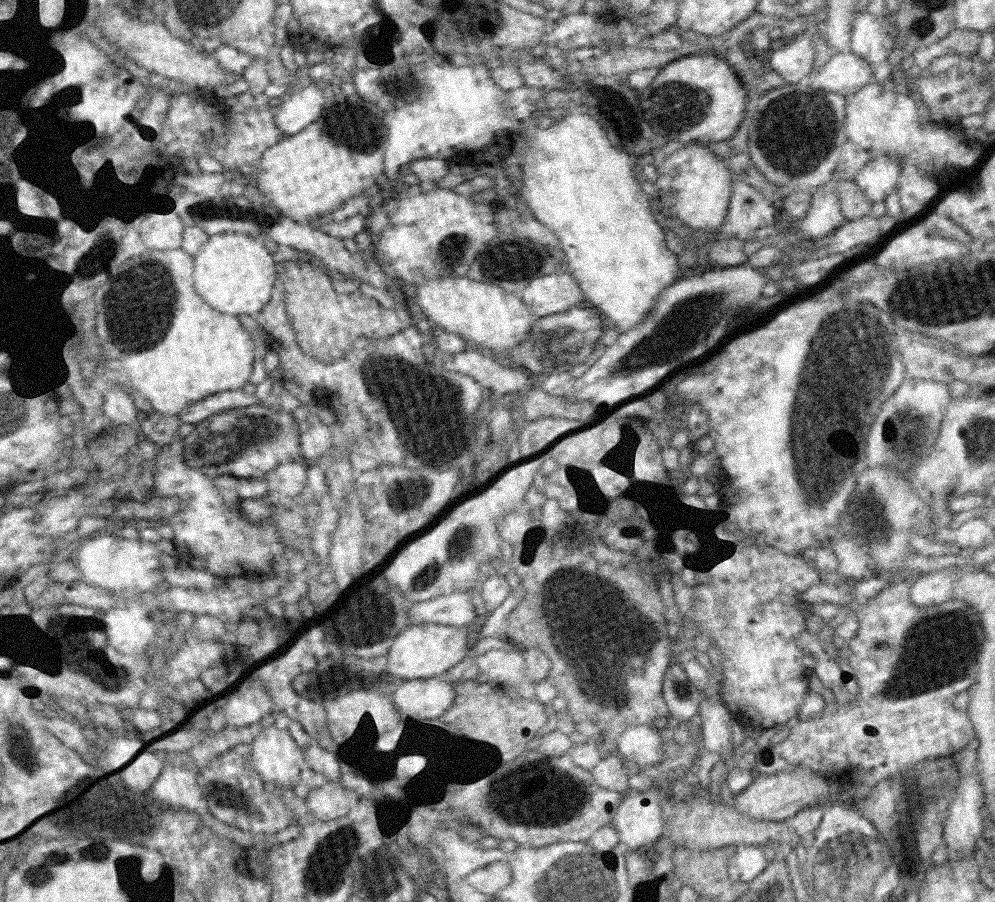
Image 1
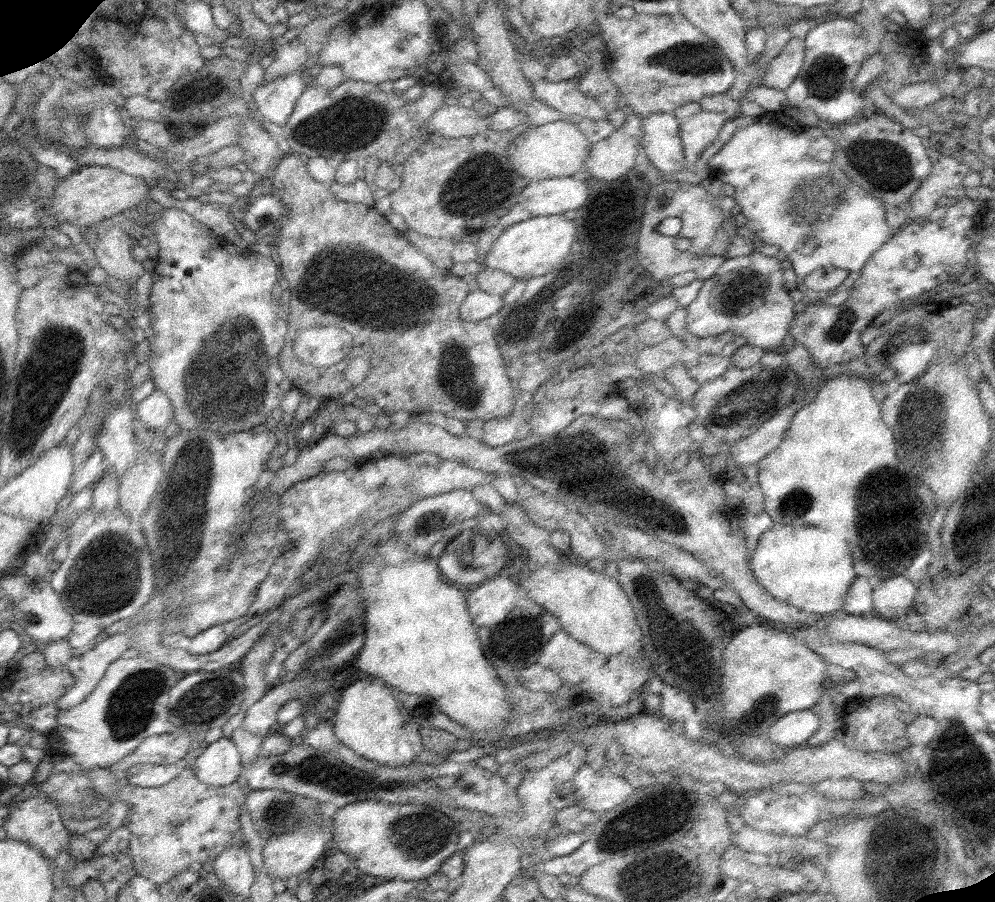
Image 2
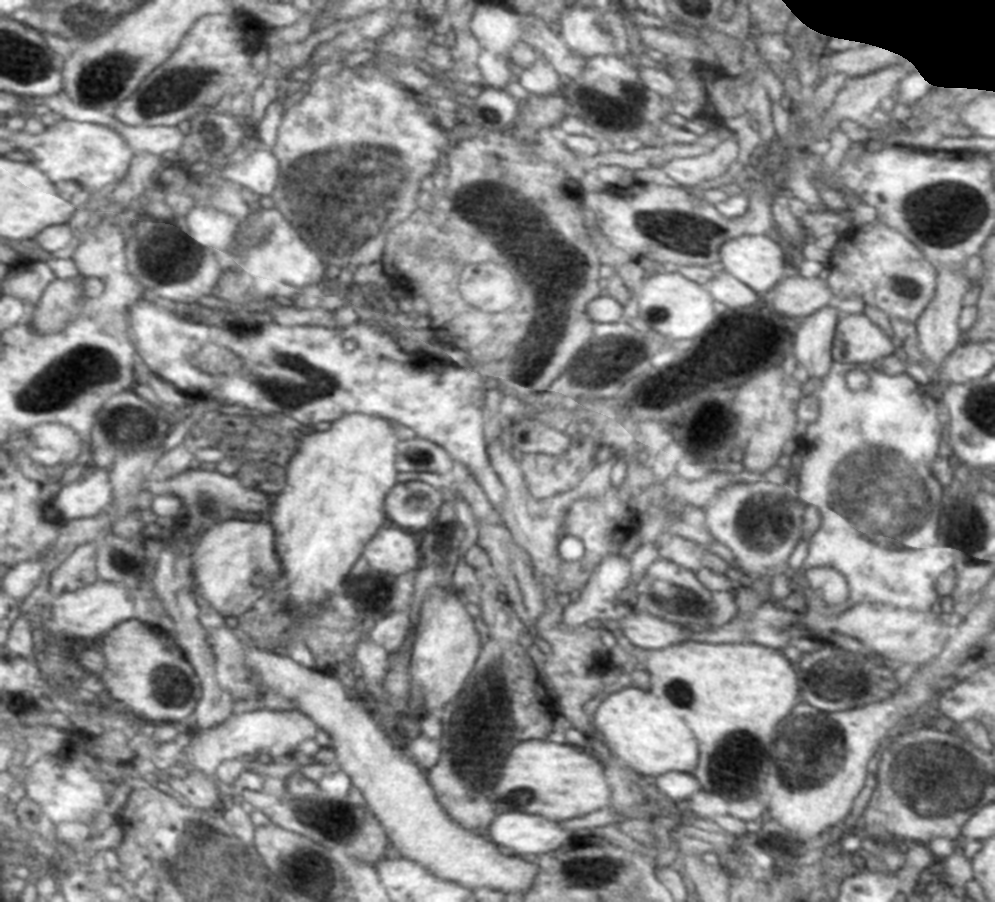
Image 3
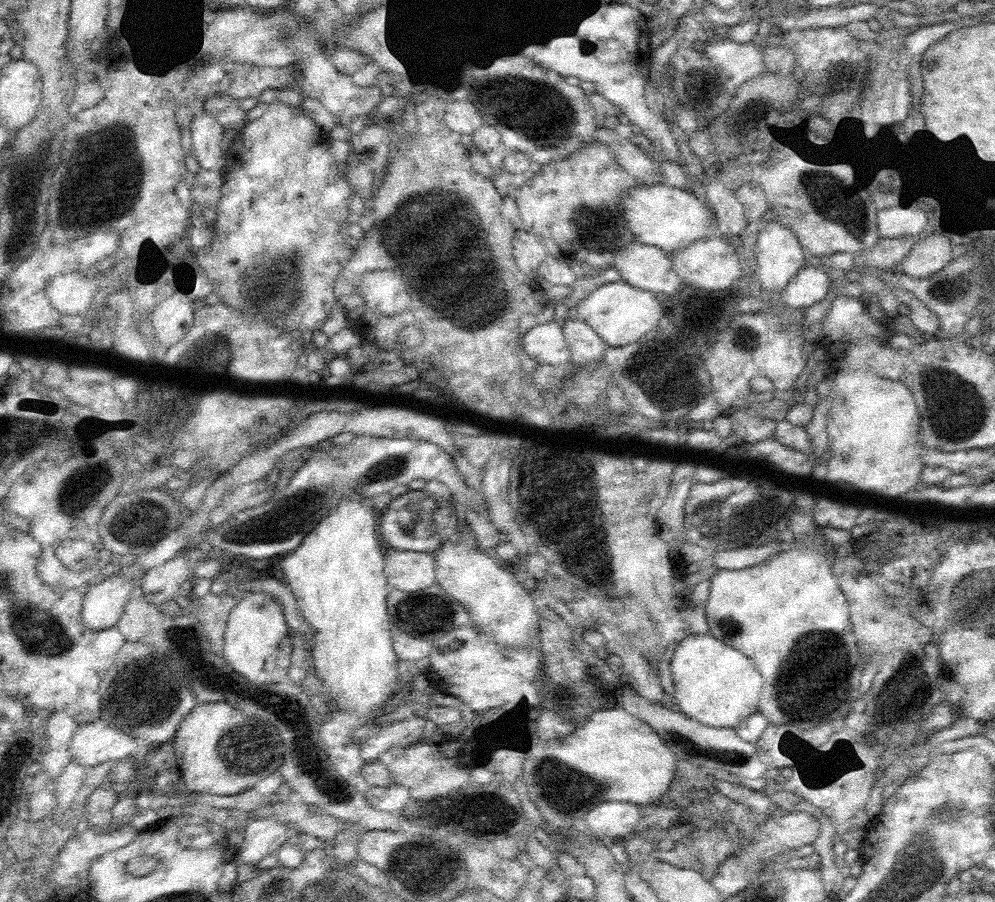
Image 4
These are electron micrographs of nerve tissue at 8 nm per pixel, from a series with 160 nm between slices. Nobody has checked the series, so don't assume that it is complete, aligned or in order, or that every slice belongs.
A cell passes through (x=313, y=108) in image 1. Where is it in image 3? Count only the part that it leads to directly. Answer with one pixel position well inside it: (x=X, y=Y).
(x=521, y=833)

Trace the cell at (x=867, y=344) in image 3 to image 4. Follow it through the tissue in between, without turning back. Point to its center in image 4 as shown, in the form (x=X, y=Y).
(x=809, y=287)

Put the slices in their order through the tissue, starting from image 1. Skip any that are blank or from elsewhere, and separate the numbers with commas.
1, 4, 2, 3

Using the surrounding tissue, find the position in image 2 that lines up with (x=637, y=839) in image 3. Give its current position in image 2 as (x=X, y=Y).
(x=883, y=666)

